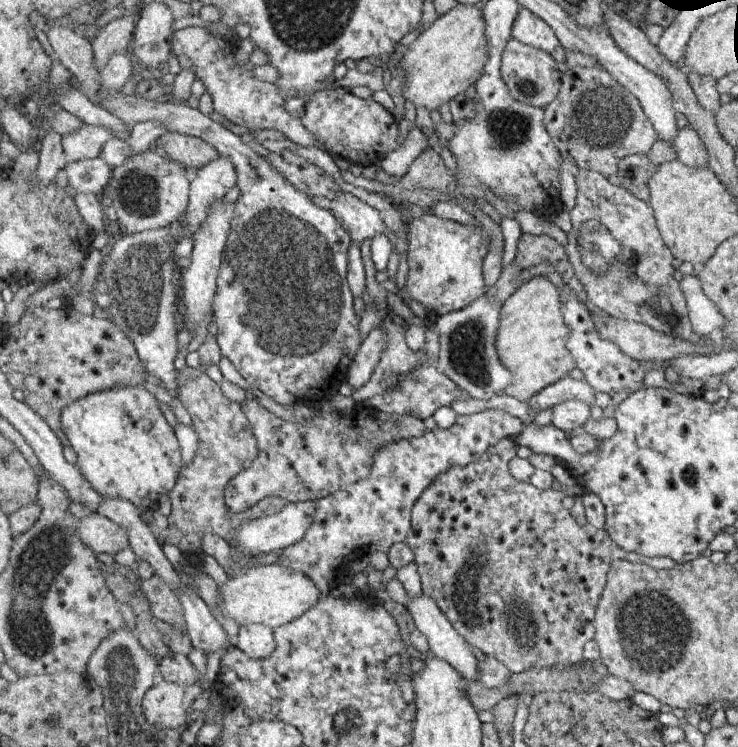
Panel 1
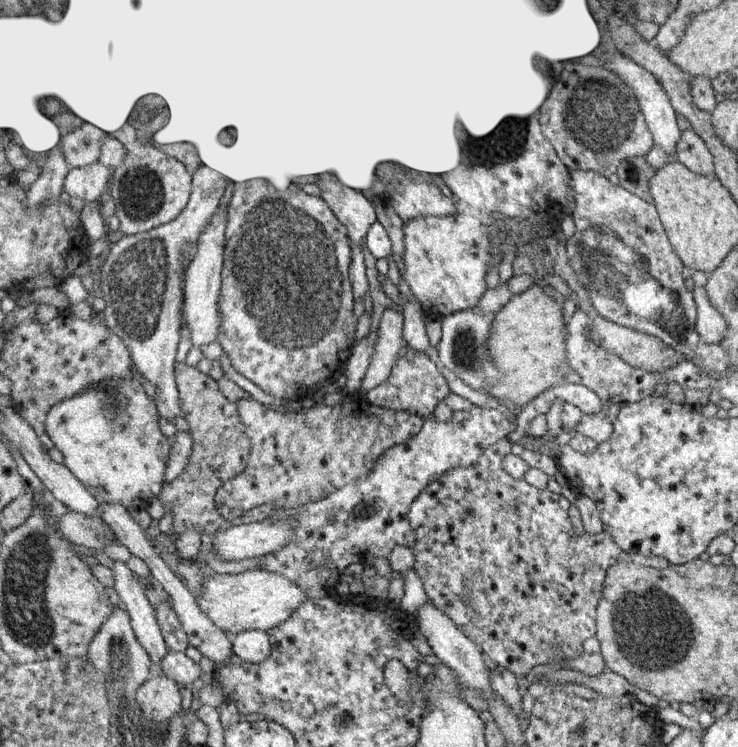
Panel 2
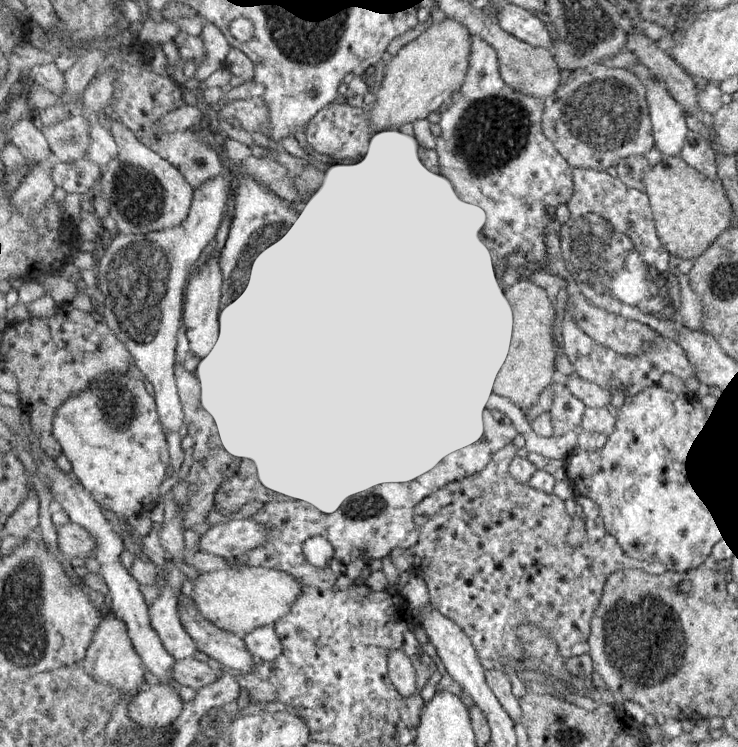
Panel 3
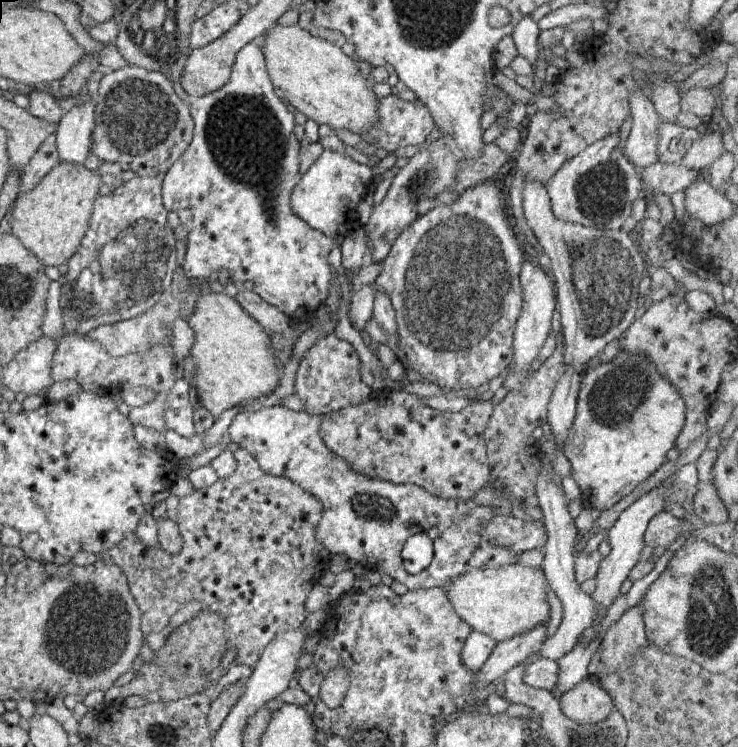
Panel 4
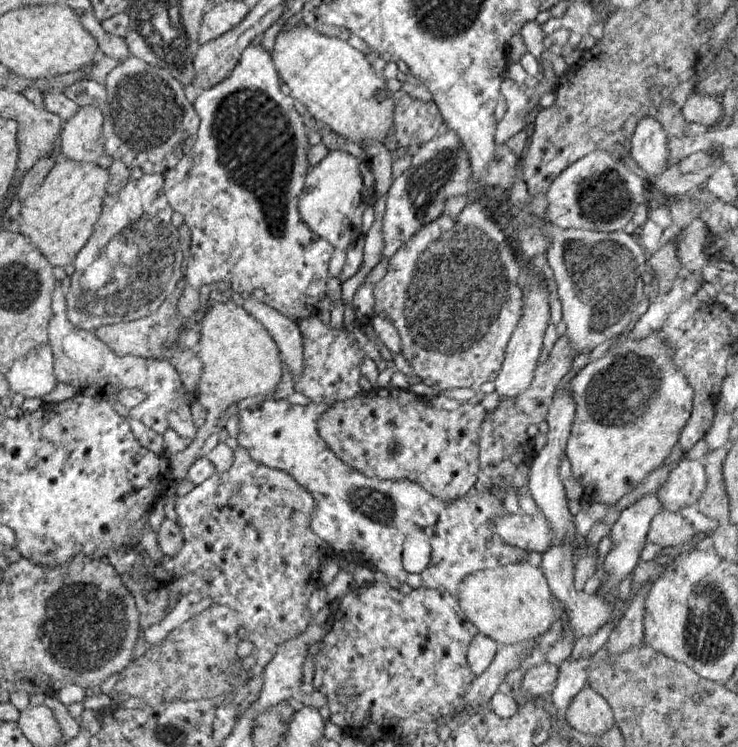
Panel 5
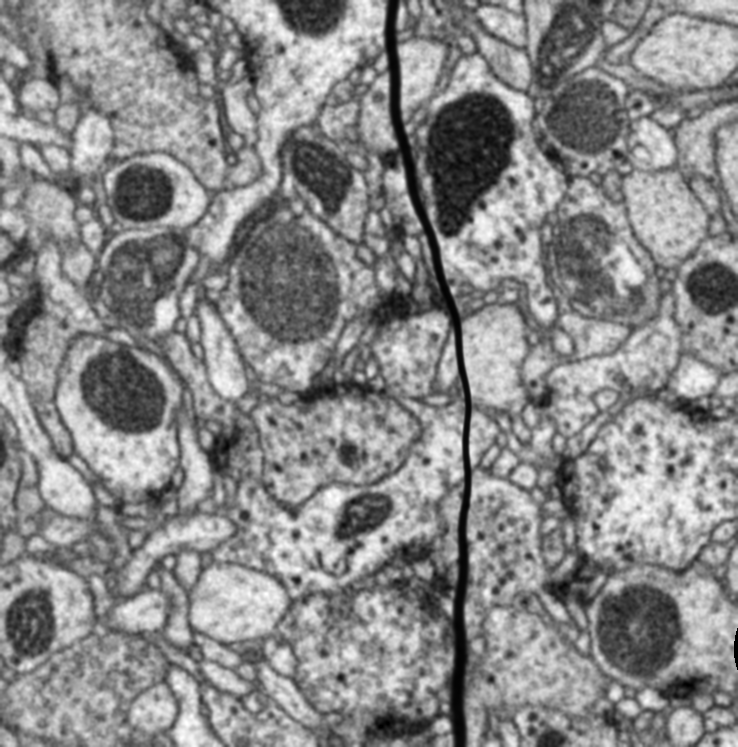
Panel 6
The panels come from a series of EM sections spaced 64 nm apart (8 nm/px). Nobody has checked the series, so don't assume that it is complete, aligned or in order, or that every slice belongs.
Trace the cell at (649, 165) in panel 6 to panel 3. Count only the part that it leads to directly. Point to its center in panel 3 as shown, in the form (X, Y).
(671, 132)

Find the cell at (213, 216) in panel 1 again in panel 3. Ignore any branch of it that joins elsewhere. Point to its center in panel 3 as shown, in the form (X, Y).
(204, 295)

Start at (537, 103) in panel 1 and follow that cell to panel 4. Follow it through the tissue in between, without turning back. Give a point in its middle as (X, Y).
(206, 69)

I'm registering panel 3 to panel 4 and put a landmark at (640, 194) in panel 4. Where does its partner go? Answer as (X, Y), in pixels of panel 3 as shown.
(98, 194)

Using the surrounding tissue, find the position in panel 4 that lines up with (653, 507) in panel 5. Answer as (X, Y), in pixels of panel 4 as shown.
(650, 509)

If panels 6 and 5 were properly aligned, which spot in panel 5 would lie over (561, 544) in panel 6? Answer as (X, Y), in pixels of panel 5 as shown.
(165, 540)

